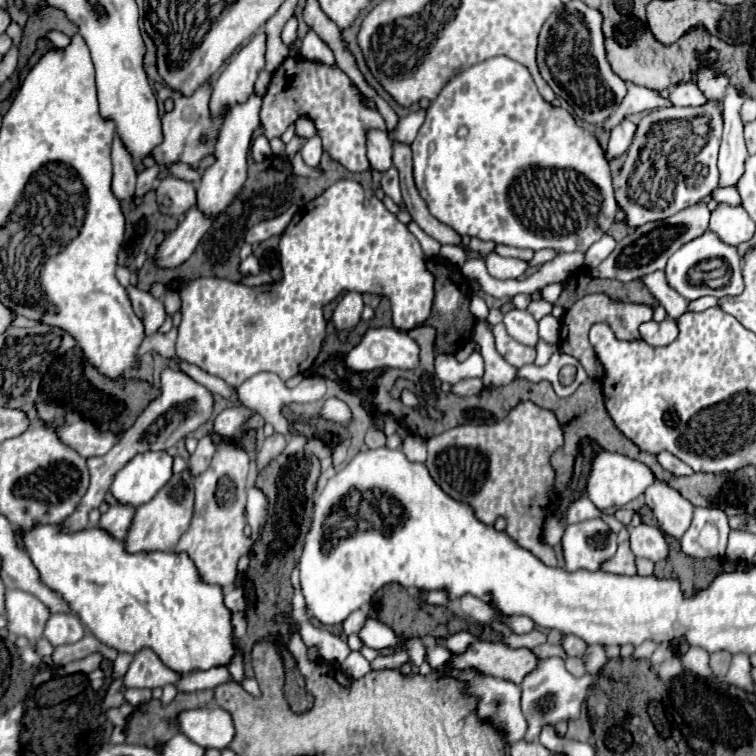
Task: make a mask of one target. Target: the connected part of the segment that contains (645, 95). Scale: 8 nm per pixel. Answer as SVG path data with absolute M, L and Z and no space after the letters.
M628 84L628 96L618 106L618 114L630 116L636 112L648 112L654 108L670 108L670 106L672 106L672 102L668 98L662 98L654 90L648 90L648 88L636 86L636 84Z

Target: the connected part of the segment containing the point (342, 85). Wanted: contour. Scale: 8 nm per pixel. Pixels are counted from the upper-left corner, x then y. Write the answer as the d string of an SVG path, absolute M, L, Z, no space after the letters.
M296 58L284 60L284 64L274 72L272 84L266 96L262 98L260 122L264 126L264 136L268 140L282 136L282 132L300 116L308 116L316 122L322 144L330 152L332 160L340 162L350 172L364 172L370 168L366 158L364 132L368 128L386 130L386 124L376 110L368 110L360 102L360 92L352 86L350 78L344 76L344 72L340 72L340 68Z

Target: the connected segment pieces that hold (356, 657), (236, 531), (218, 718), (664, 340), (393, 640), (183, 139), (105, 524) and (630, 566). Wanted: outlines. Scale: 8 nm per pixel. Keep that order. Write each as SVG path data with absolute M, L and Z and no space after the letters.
M352 650L346 660L342 662L342 670L350 676L350 678L360 678L370 670L370 662L356 650Z
M220 440L216 448L210 466L196 478L196 512L188 532L180 538L176 552L186 552L208 584L228 588L236 580L232 576L236 576L238 558L248 554L252 548L252 540L244 534L246 476L250 458L246 450L232 440Z
M216 706L182 710L174 722L180 734L188 736L192 742L204 748L222 750L232 742L232 736L234 736L232 716L228 716L228 712Z
M666 318L662 324L656 324L654 320L640 326L642 340L646 340L652 346L668 346L678 338L678 324L672 318Z
M368 620L366 626L360 630L360 638L366 646L370 648L386 648L386 646L394 646L398 644L398 636L392 632L392 628L388 628L386 624L378 622L378 620Z
M200 86L192 96L182 96L180 92L172 92L166 90L168 96L174 98L174 110L166 112L162 116L162 126L164 126L164 142L160 146L156 146L156 152L152 154L154 160L160 166L172 164L172 162L186 162L186 164L198 164L204 156L214 154L214 144L212 148L208 148L208 152L204 152L204 148L200 148L200 136L204 132L212 132L212 136L216 136L218 140L218 132L222 128L222 124L212 124L212 116L208 116L208 92L210 86Z
M114 504L110 506L110 510L106 514L102 514L100 518L100 528L104 528L106 532L110 532L116 538L126 538L130 526L132 526L132 518L136 514L136 508L130 504Z
M622 542L618 546L616 556L608 560L608 564L604 564L602 570L612 572L612 574L626 574L626 576L636 574L636 556L630 550L630 542Z

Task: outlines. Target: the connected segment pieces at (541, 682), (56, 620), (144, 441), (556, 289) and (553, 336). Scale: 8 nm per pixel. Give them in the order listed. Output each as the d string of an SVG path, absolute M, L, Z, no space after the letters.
M538 656L538 664L536 668L524 676L520 688L522 688L522 712L526 716L528 722L528 732L526 732L526 740L536 740L542 732L544 726L554 726L558 722L570 722L570 720L578 720L582 704L586 700L588 694L588 686L592 684L592 676L584 674L580 678L572 676L562 658L540 658Z
M58 612L58 614L50 616L50 620L46 624L46 630L44 630L44 636L54 646L74 644L74 642L78 642L84 636L82 628L84 626L80 624L76 614L72 614L72 612Z
M166 368L162 372L162 388L160 388L160 396L158 400L152 400L148 404L148 408L138 416L138 420L134 422L132 428L128 428L122 438L114 444L114 448L110 452L106 452L104 456L96 456L96 458L88 458L88 468L90 468L90 488L86 492L86 496L82 498L80 506L76 508L76 512L66 518L62 522L64 528L68 530L76 530L76 528L88 528L88 512L92 508L98 508L100 502L104 500L116 472L120 468L124 468L124 464L128 460L132 460L136 454L140 452L148 452L148 450L168 450L170 446L174 446L176 442L180 442L182 438L190 436L198 426L202 426L214 410L214 396L208 388L204 388L202 384L194 382L188 374L184 374L182 370L176 368Z
M556 282L546 285L541 289L542 298L551 304L555 303L559 298L564 287L563 282Z
M552 314L544 316L538 322L538 332L540 338L548 344L558 344L558 340L560 340L560 320Z

